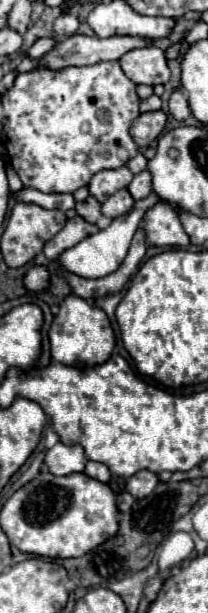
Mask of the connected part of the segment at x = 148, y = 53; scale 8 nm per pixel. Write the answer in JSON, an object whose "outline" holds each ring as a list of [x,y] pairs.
{"outline":[[[156,46],[130,50],[118,62],[120,62],[124,74],[134,84],[156,86],[156,84],[166,84],[170,78],[164,50],[160,50]]]}

